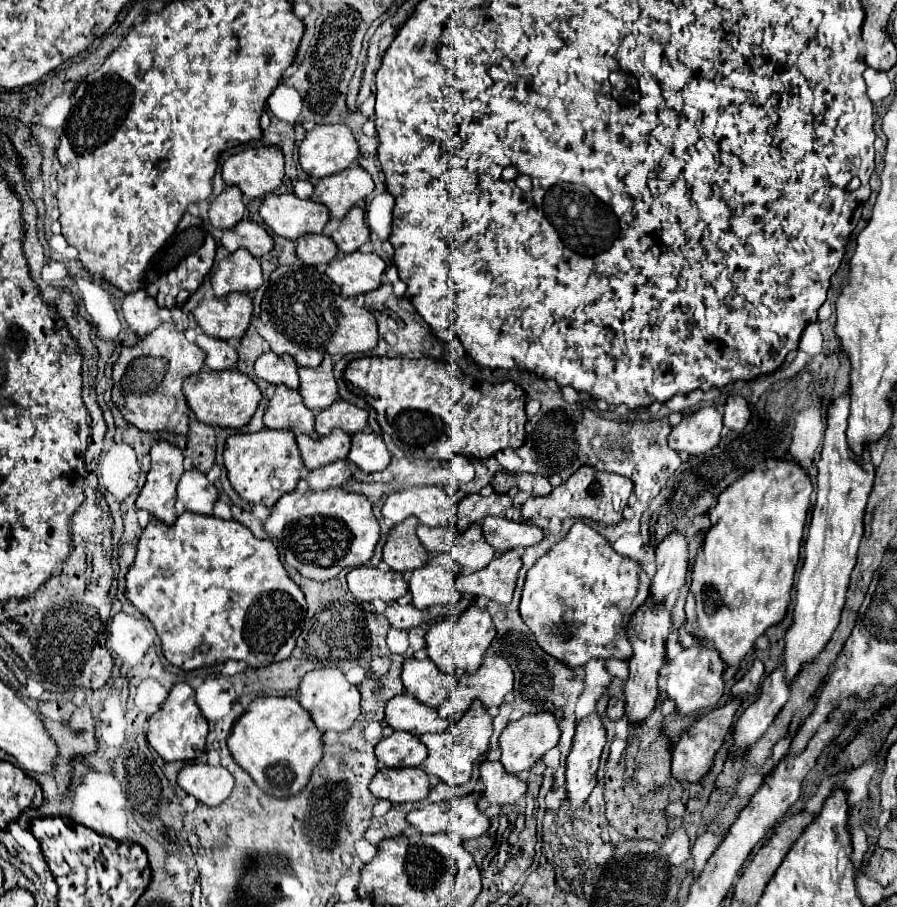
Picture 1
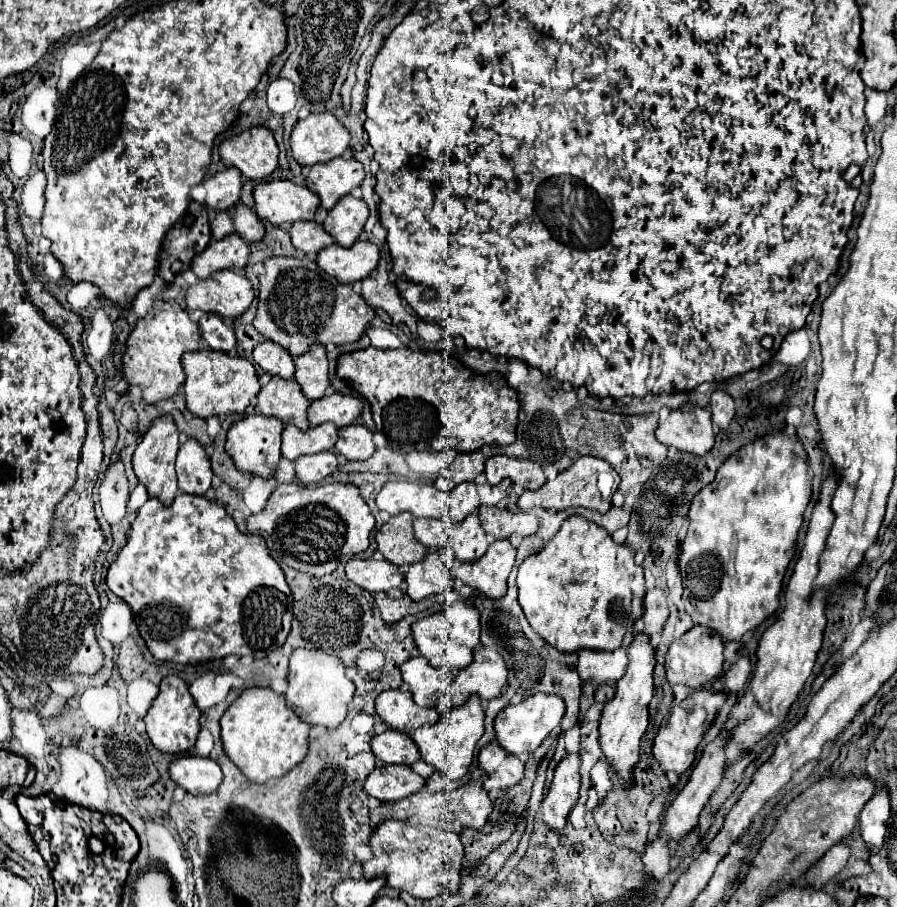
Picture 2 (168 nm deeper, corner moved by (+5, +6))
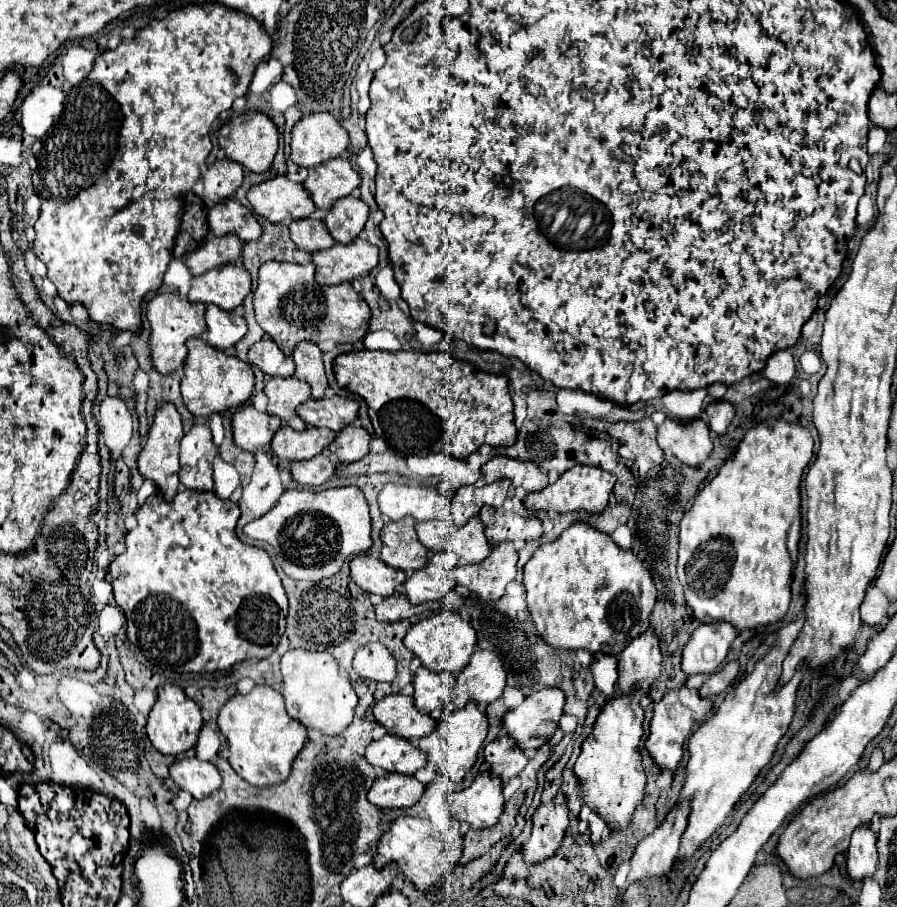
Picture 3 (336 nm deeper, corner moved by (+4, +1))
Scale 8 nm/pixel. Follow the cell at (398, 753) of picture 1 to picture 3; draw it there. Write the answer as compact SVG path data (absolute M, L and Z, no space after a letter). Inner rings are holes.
M385 734L367 746L365 758L371 766L379 766L385 772L415 774L427 764L427 756L415 748L409 740Z

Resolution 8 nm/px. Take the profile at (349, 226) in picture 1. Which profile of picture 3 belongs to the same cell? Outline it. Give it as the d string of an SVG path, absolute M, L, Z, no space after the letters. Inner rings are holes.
M345 196L333 204L329 214L325 216L325 224L337 242L349 244L363 230L367 216L369 206L363 200Z

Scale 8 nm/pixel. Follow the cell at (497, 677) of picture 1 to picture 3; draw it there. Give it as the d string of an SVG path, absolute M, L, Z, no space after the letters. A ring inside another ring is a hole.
M477 650L469 664L457 676L453 688L453 702L463 708L467 702L493 702L501 698L505 688L503 662L489 650Z

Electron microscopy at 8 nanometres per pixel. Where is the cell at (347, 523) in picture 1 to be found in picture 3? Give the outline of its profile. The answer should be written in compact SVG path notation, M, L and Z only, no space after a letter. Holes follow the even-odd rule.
M345 486L345 488L329 488L321 492L313 490L287 490L283 492L281 500L273 510L269 510L265 516L249 522L243 532L253 540L263 540L273 546L277 552L277 560L287 576L293 580L311 580L319 582L323 578L329 578L337 570L341 570L343 560L349 556L357 556L371 546L371 516L369 506L365 502L363 492L357 486Z

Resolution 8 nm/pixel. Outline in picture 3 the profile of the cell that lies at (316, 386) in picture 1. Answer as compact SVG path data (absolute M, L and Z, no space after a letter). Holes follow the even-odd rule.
M299 342L297 350L293 352L293 360L297 364L295 378L311 386L313 398L323 398L327 390L327 376L325 376L319 346L315 342Z

